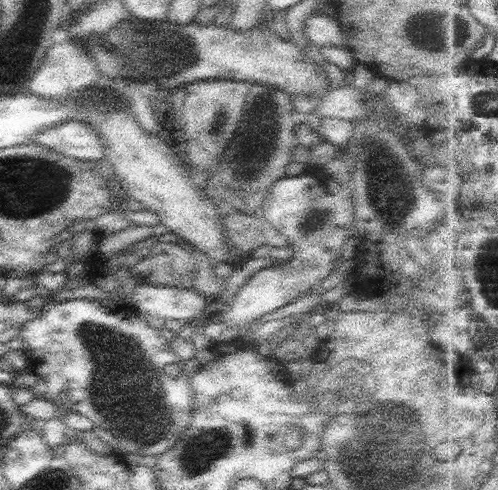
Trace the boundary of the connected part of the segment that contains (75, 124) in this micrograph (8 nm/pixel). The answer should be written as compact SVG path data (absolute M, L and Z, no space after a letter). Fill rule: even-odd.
M68 120L30 137L27 142L41 144L64 156L78 160L104 162L104 145L98 131L83 120Z

